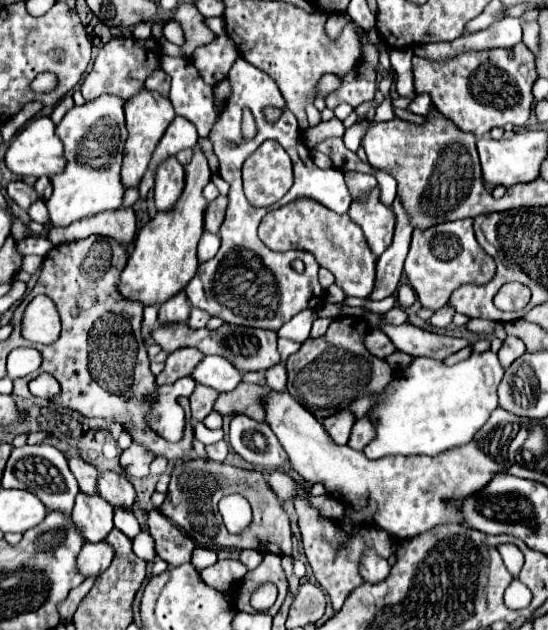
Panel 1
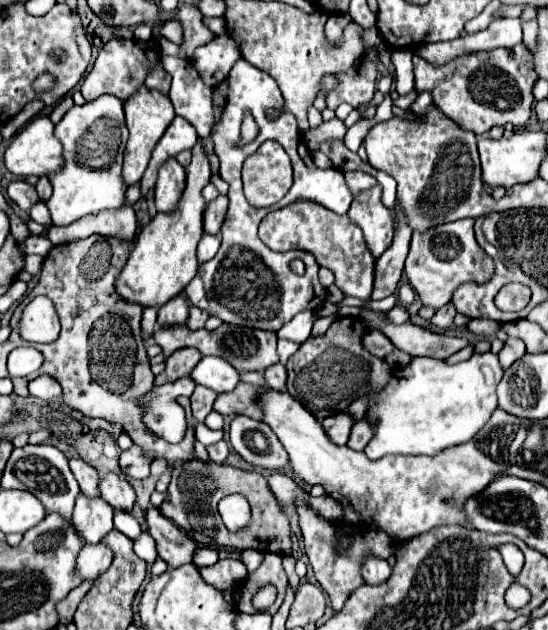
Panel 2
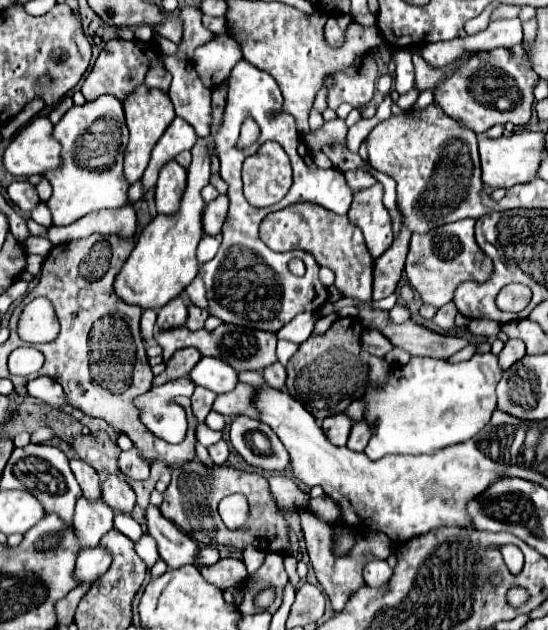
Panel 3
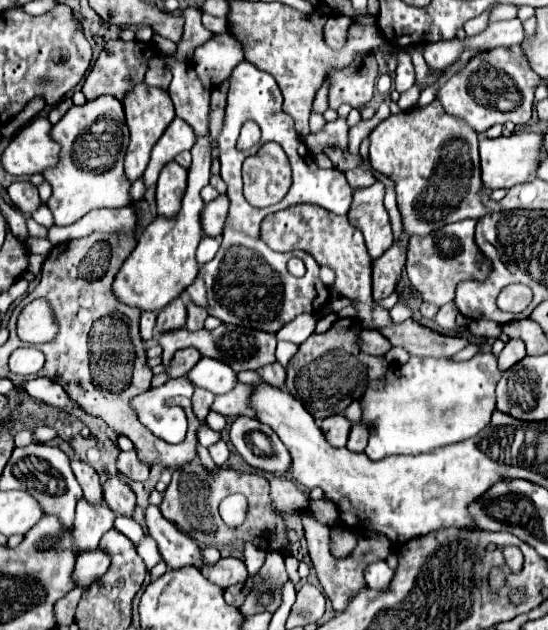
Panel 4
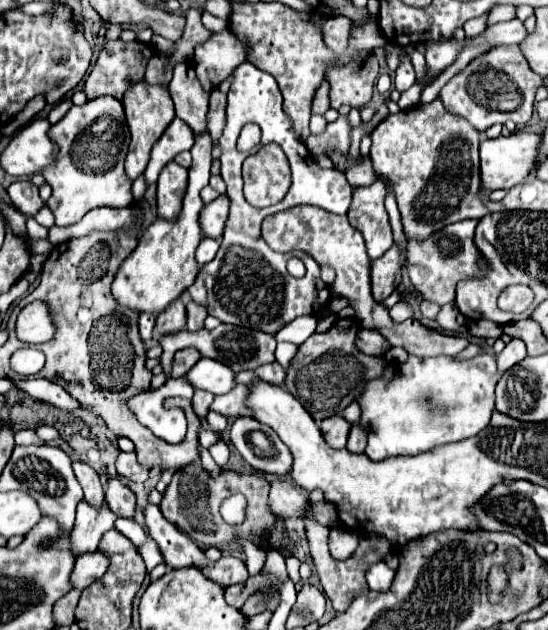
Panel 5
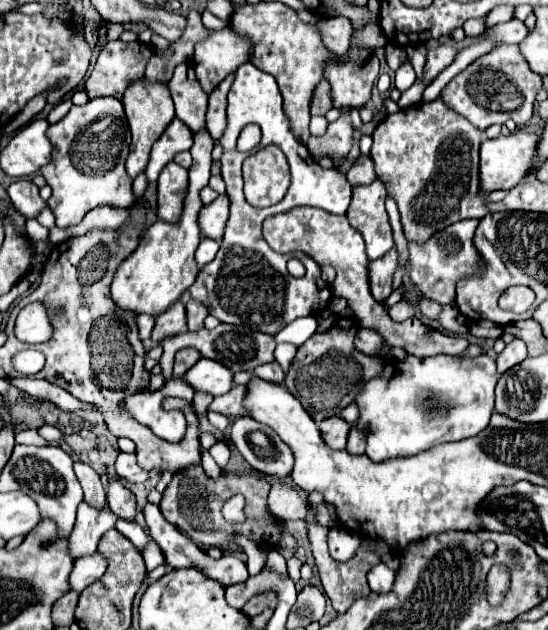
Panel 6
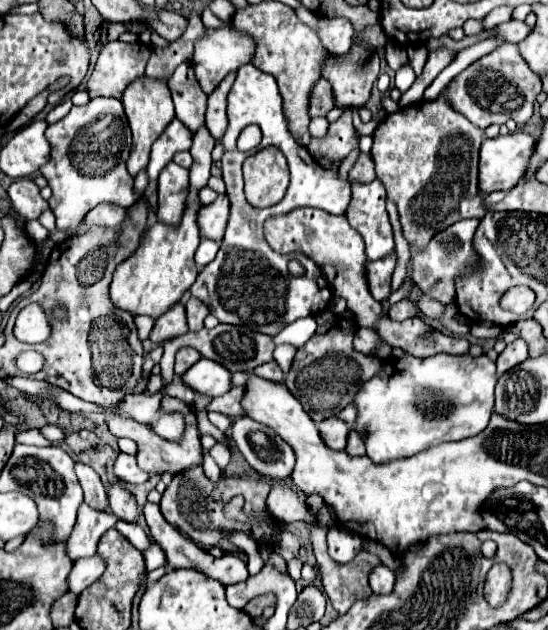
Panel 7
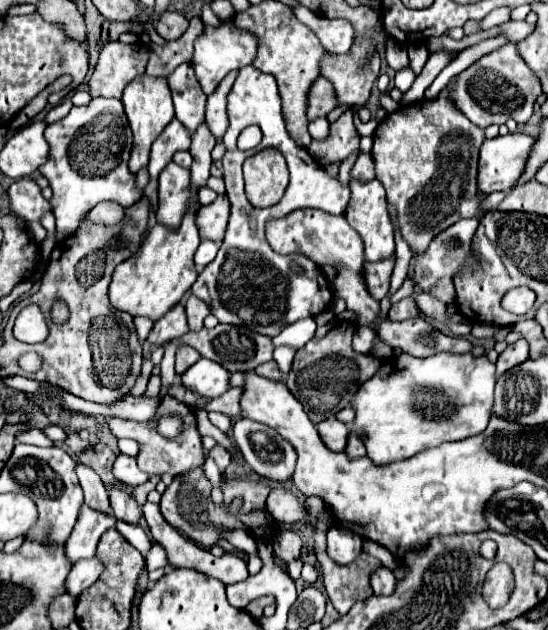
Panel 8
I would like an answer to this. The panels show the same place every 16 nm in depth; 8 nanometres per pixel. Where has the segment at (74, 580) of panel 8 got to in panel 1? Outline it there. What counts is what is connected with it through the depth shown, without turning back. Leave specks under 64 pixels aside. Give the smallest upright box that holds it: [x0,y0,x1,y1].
[78,542,112,578]

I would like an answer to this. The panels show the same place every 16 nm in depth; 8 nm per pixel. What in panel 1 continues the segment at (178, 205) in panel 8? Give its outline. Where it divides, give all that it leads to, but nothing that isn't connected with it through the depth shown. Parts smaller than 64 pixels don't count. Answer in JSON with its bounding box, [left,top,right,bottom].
[156,156,184,212]

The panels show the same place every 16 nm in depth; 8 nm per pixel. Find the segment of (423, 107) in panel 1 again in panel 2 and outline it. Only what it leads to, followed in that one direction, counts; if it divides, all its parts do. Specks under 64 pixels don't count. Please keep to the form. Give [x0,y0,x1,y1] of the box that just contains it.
[409,92,432,114]

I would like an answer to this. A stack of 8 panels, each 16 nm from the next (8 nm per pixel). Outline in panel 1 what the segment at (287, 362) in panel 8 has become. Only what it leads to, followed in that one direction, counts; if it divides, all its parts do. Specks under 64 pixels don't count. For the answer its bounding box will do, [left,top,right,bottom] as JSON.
[278,338,300,364]

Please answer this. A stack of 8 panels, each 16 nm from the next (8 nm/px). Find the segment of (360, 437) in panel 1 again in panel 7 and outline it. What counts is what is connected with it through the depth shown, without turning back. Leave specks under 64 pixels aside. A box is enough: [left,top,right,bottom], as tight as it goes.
[346,432,366,456]

